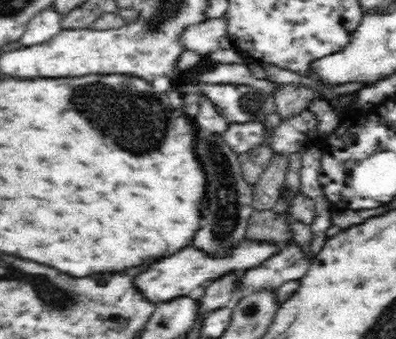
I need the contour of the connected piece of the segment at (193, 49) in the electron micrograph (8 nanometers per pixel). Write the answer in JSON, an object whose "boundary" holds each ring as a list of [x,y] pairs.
{"boundary":[[[211,18],[184,27],[177,35],[180,51],[195,55],[208,56],[220,49],[220,41],[226,35],[226,23],[223,18]]]}

